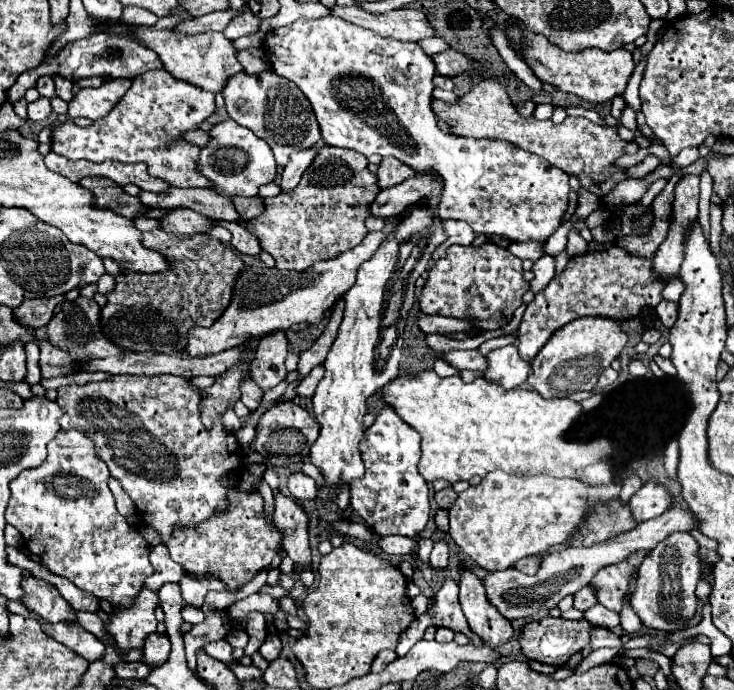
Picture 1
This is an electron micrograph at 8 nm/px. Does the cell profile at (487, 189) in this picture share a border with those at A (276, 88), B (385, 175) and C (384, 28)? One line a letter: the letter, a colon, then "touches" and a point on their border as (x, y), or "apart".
A: touches (304, 96)
B: touches (400, 161)
C: touches (372, 29)

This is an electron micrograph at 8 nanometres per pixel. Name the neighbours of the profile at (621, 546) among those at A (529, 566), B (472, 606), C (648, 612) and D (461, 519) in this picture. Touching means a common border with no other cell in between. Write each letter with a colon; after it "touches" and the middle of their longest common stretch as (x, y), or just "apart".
A: touches (528, 573)
B: touches (491, 603)
C: touches (669, 535)
D: touches (497, 570)

